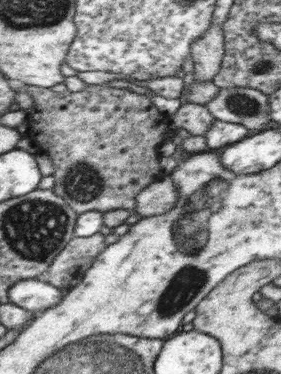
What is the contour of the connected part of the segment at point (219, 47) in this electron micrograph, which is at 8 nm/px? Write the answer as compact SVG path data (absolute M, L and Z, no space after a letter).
M214 23L192 43L194 81L210 81L218 73L224 54L222 26Z

